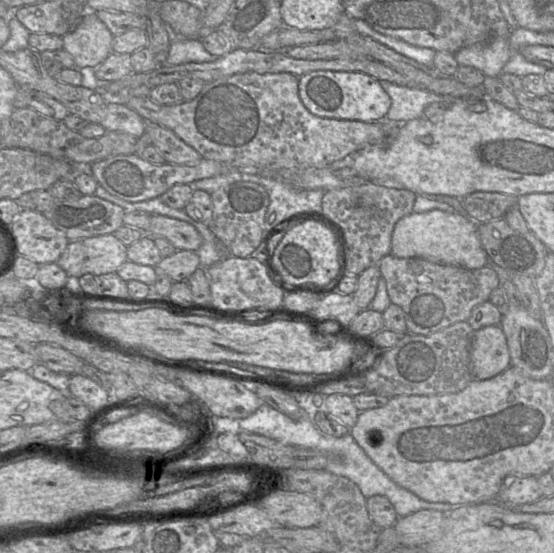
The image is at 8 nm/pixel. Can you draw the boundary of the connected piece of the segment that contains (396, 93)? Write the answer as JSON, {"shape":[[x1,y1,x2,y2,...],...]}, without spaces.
{"shape":[[380,81,381,87,391,99,391,107,385,120,407,122,423,115,424,109,433,102,450,105,454,99,441,96,421,88,398,86,388,81]]}

